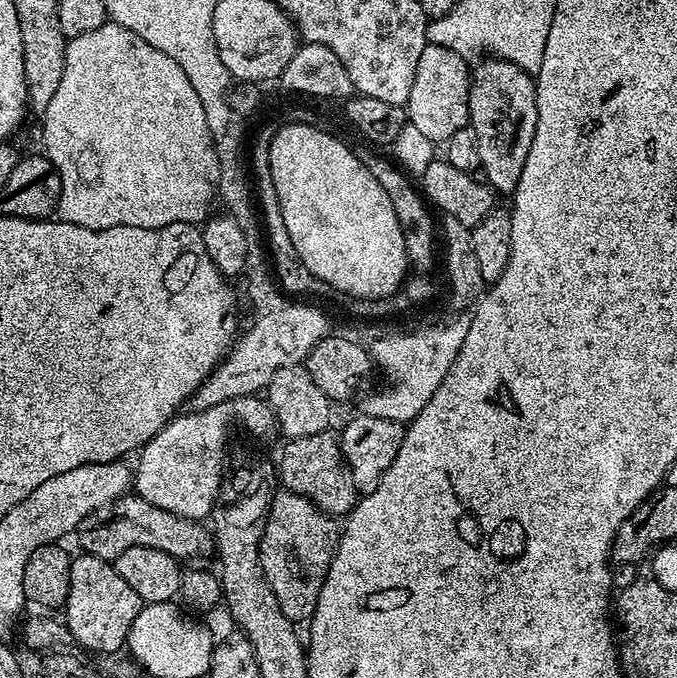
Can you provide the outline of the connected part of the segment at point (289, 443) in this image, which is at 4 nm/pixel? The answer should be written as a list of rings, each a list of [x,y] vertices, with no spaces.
[[[335,431],[306,434],[306,438],[285,439],[280,452],[278,480],[287,491],[302,494],[333,518],[347,517],[356,505],[358,493],[354,474],[340,449],[340,438]]]

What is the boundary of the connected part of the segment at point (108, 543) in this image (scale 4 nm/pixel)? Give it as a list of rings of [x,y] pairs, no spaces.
[[[135,494],[119,496],[113,504],[91,512],[76,529],[74,536],[80,539],[84,547],[81,549],[87,555],[109,562],[116,561],[118,554],[130,550],[130,546],[150,546],[181,562],[200,562],[203,556],[211,557],[214,552],[213,533],[201,521],[170,514],[170,510],[162,510],[162,506],[154,506],[154,502],[146,502],[146,498]]]

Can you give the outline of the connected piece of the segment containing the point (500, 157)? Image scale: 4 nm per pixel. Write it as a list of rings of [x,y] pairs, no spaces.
[[[485,59],[485,64],[475,65],[470,86],[470,125],[478,134],[479,153],[481,154],[482,176],[497,193],[511,194],[516,191],[518,178],[522,178],[522,166],[526,166],[526,158],[530,154],[530,146],[534,142],[536,123],[538,122],[538,98],[533,73],[522,70],[514,62]]]

